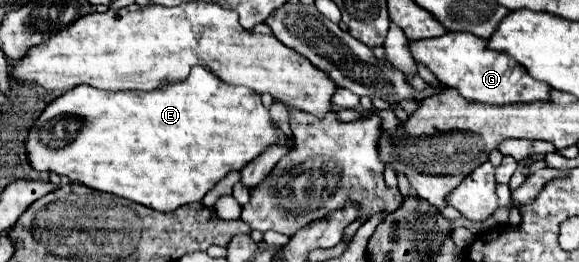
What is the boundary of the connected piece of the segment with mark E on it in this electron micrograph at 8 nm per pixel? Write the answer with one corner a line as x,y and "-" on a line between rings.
193,67
191,75
183,83
173,83
173,85
167,85
167,87
159,87
155,91
99,91
91,85
79,85
73,91
63,93
59,99
55,99
41,113
41,117
31,127
27,143
25,143
33,169
37,169
37,171
55,171
59,175
67,175
73,183
83,183
83,185
93,187
97,191
107,191
107,193
113,193
117,197
141,203
145,207
151,207
151,209
163,211
163,213
175,211
181,205
199,203
205,197
205,193
211,191
227,173
241,171
247,163
251,163
255,157
259,157
271,145
283,145
283,147
293,149
293,139
289,139
287,135
283,135
283,131
279,127
275,127
275,123
271,121
269,109
263,107
263,103
261,103
261,97
255,91
249,91
247,87
227,87
225,83
217,83
217,77
211,75
203,67

